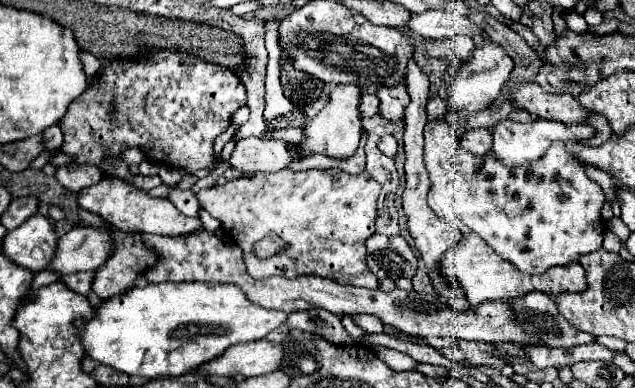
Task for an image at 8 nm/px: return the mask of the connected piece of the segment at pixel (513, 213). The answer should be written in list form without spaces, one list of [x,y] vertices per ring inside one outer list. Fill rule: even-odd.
[[[442,118],[428,120],[424,126],[424,160],[462,160],[462,164],[426,164],[432,182],[428,192],[430,208],[440,218],[446,216],[462,220],[472,232],[482,236],[494,248],[494,252],[498,252],[504,260],[510,260],[526,274],[542,274],[550,266],[576,262],[580,256],[602,248],[606,224],[602,222],[600,210],[606,196],[602,188],[586,176],[578,158],[568,154],[562,142],[554,142],[542,160],[534,160],[524,166],[506,166],[490,154],[472,156],[470,152],[464,152],[456,132],[450,128],[448,120]]]

